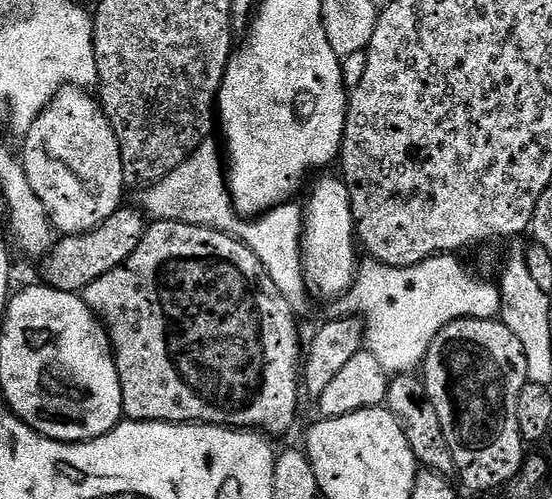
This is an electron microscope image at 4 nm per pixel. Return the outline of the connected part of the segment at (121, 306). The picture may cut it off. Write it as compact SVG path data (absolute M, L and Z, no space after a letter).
M154 221L145 228L142 243L134 247L134 255L126 259L114 271L106 271L102 279L94 279L82 291L84 302L92 312L104 322L108 337L112 341L112 351L116 355L118 379L122 387L124 417L129 421L170 421L173 423L203 423L223 425L245 431L284 433L296 421L296 404L302 393L302 341L300 329L296 326L297 310L293 302L274 287L274 279L266 271L261 254L248 245L243 245L228 233L219 233L219 228L198 227L173 221Z

